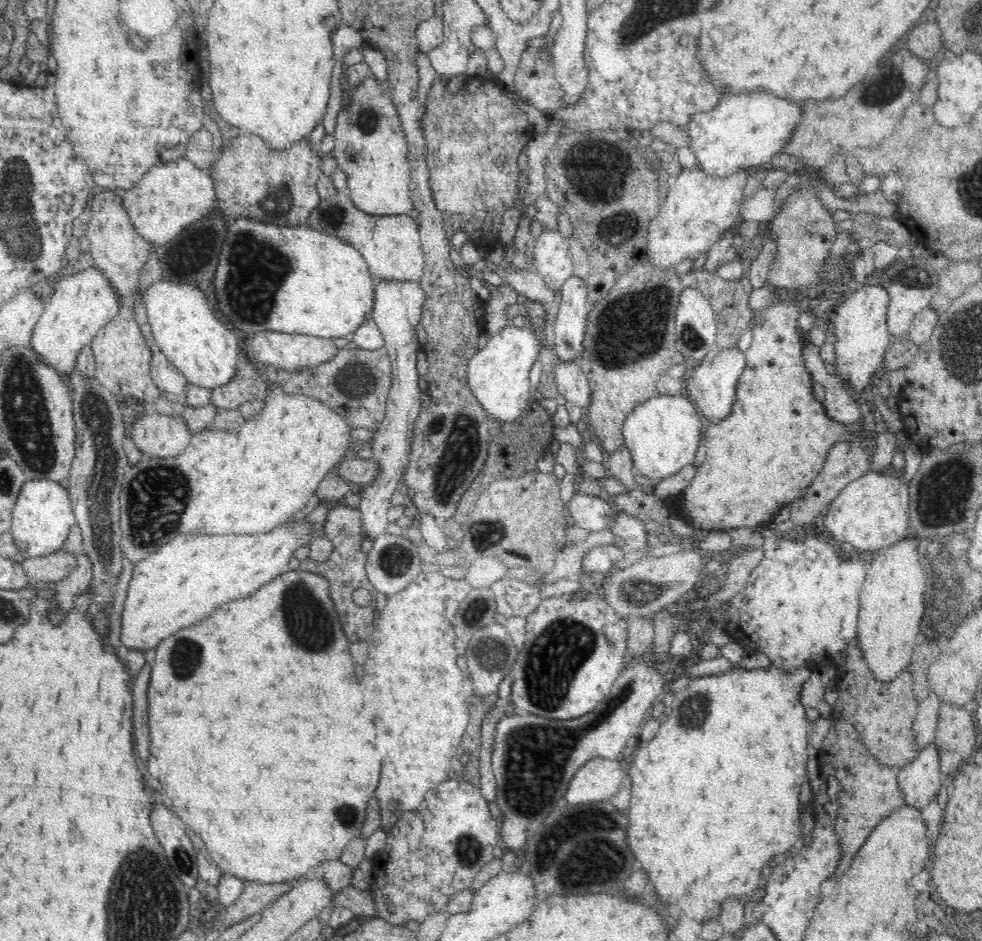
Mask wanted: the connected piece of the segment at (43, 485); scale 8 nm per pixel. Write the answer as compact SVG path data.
M28 479L11 512L11 535L19 553L26 558L48 555L63 548L72 526L77 525L68 491L60 483L47 479Z

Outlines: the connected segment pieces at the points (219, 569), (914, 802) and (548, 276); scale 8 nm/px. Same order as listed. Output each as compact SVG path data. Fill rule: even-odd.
M294 522L290 526L280 526L262 536L208 536L208 534L188 534L176 536L152 556L134 563L132 577L128 582L122 625L120 626L120 642L132 650L148 650L154 648L160 640L168 638L172 632L202 620L212 614L218 606L246 596L252 590L264 586L268 580L288 570L288 560L300 546L310 543L314 538L313 526L306 522Z
M928 744L924 746L918 753L916 759L912 759L910 764L900 768L897 774L898 786L903 793L903 804L913 806L916 810L924 811L938 796L938 790L942 783L942 772L939 770L940 754L937 751L937 746Z
M544 227L533 250L534 269L551 289L559 289L573 275L567 239L557 229Z

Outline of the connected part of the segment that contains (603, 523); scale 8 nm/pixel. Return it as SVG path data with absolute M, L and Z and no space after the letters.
M575 492L566 504L576 524L588 531L605 529L609 524L611 504L604 497L593 497Z

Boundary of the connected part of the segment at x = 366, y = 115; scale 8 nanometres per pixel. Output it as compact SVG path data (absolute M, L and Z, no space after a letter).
M345 72L340 78L341 88L349 92L349 105L342 107L336 116L336 128L333 131L334 148L331 153L333 160L338 163L338 168L347 176L346 184L349 199L354 206L372 216L392 216L408 213L412 210L410 196L410 171L405 159L405 137L402 131L402 122L397 114L395 106L386 106L381 118L378 108L372 105L373 99L381 95L383 84L376 81L375 77L368 75L357 87L350 87Z

